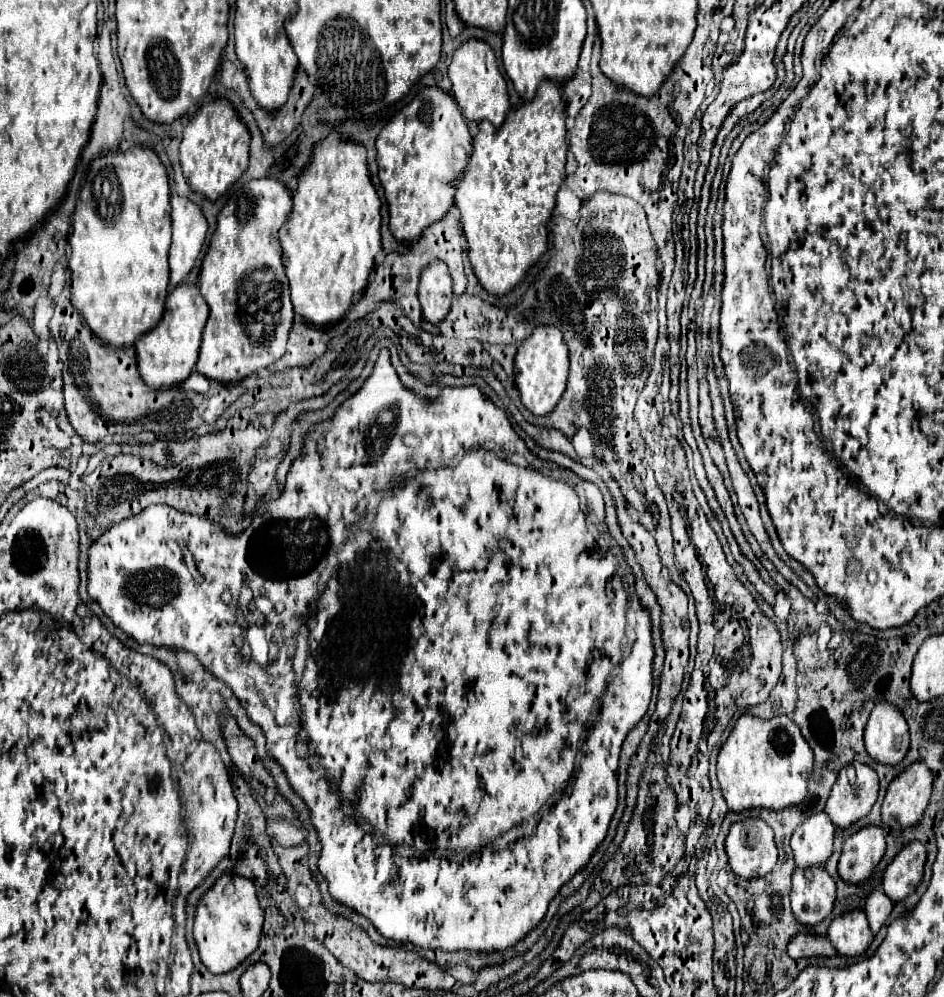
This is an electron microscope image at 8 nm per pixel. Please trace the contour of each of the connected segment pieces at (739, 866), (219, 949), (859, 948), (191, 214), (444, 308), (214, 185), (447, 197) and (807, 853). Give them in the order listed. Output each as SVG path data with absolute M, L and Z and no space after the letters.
M745 817L731 825L725 851L735 875L753 879L767 875L777 863L773 829L759 817Z
M221 875L217 883L201 897L195 913L193 933L203 965L213 975L233 971L257 949L261 929L263 929L263 909L259 907L253 881L241 875Z
M863 909L845 911L839 917L835 917L827 929L827 937L835 945L839 955L849 957L861 955L873 941L873 933L869 929Z
M179 195L171 197L171 221L173 221L173 243L169 251L169 267L171 267L169 283L173 289L181 285L191 273L207 237L207 221L195 203Z
M431 263L421 273L419 281L419 301L423 309L423 319L435 325L441 323L451 309L451 297L451 275L445 263Z
M215 99L199 109L183 131L179 159L189 187L209 201L221 197L249 165L249 131L225 99Z
M425 87L377 137L379 179L389 205L389 229L397 241L417 243L423 231L443 219L455 197L455 181L467 169L471 135L455 99L439 87Z
M817 813L799 823L791 835L791 849L797 867L823 865L833 853L835 825L827 813Z

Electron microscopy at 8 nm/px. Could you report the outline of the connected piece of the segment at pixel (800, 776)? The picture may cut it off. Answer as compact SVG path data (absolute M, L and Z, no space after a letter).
M749 713L741 715L731 735L719 749L719 757L717 757L717 777L731 811L743 811L749 807L765 807L765 809L779 811L781 807L797 805L801 803L801 799L805 799L811 771L813 771L813 751L805 741L805 737L801 735L799 725L787 715L779 715L771 719L759 719Z

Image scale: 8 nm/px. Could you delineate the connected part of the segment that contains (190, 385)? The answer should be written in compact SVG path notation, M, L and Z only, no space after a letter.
M193 371L193 375L183 383L185 391L195 391L195 393L207 393L209 387L211 387L211 381L197 371Z

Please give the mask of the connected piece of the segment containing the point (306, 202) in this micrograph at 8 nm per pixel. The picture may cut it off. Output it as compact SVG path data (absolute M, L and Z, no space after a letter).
M337 133L315 145L311 163L299 177L299 187L293 195L293 211L279 231L283 247L283 265L289 279L289 291L295 311L311 325L329 325L345 317L355 297L367 285L375 267L375 255L381 251L381 201L369 179L365 147L355 141L345 141Z

